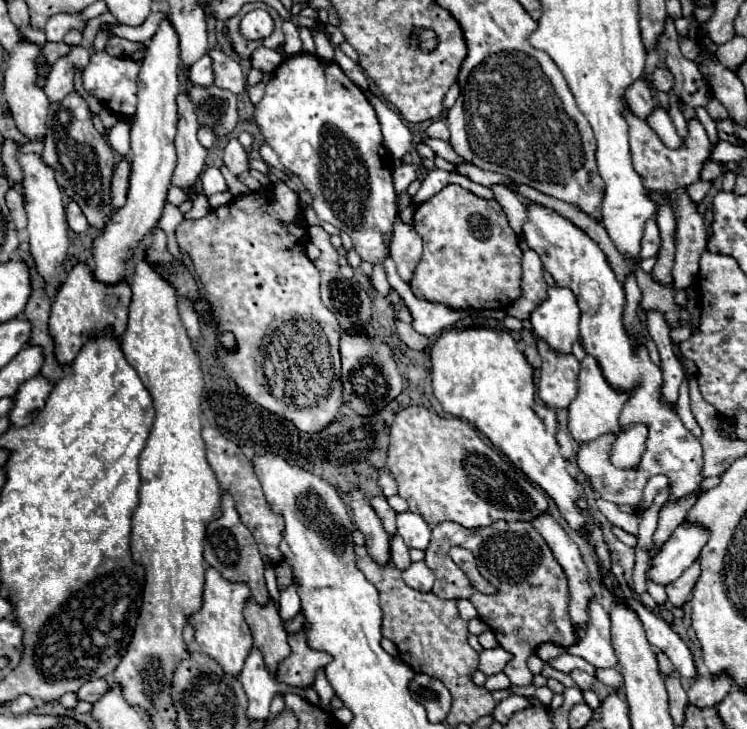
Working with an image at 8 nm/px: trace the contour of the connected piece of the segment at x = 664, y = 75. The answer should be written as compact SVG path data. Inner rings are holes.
M654 69L650 77L652 77L652 85L656 91L670 91L674 85L674 77L668 69Z

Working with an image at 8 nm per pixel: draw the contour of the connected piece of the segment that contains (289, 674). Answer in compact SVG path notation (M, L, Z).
M302 631L288 635L288 645L292 653L284 661L280 661L274 677L290 687L306 689L314 683L318 671L332 661L332 657L322 651L312 651Z

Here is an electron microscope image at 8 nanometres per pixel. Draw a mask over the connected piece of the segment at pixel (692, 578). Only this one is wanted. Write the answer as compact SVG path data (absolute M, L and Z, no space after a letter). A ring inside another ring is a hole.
M694 561L674 583L670 583L666 587L666 595L668 595L668 603L672 603L674 607L682 607L684 601L688 601L692 597L692 587L696 583L700 575L700 565L698 561Z

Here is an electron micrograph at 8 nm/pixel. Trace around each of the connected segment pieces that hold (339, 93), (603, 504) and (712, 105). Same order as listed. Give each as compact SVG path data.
M300 53L296 57L288 57L276 69L272 81L266 85L262 101L254 109L254 119L268 145L278 153L280 163L306 185L308 193L312 195L312 209L316 215L322 221L344 229L352 237L360 259L382 263L388 253L386 243L392 237L392 227L396 221L392 157L382 143L380 123L362 89L358 89L336 63L324 63L316 55Z
M600 497L596 499L596 505L606 515L606 519L610 523L624 527L624 531L628 531L628 533L634 533L634 535L638 533L638 517L634 513L622 513L622 511L618 511L618 505L614 505L610 501L604 501Z
M712 98L712 100L709 101L707 105L707 112L714 120L729 119L725 107L715 98Z

